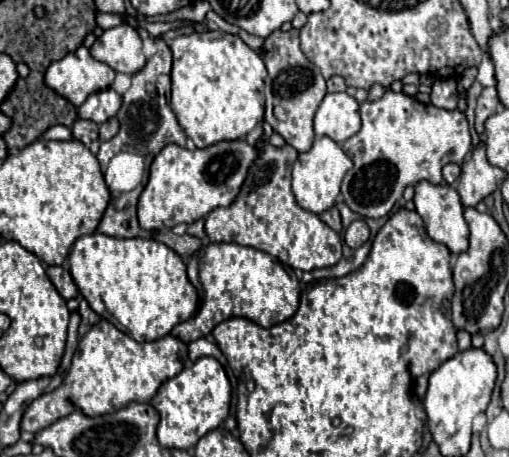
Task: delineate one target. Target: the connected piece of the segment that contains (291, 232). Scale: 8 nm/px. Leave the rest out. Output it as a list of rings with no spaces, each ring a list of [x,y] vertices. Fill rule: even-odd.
[[[257,126],[247,134],[247,144],[259,150],[257,160],[249,166],[241,192],[227,208],[215,208],[205,218],[205,232],[211,242],[235,242],[263,250],[283,264],[299,270],[315,270],[337,264],[341,258],[341,236],[331,230],[317,214],[303,210],[291,190],[291,168],[297,150],[289,144],[275,148],[263,140],[263,128]]]

